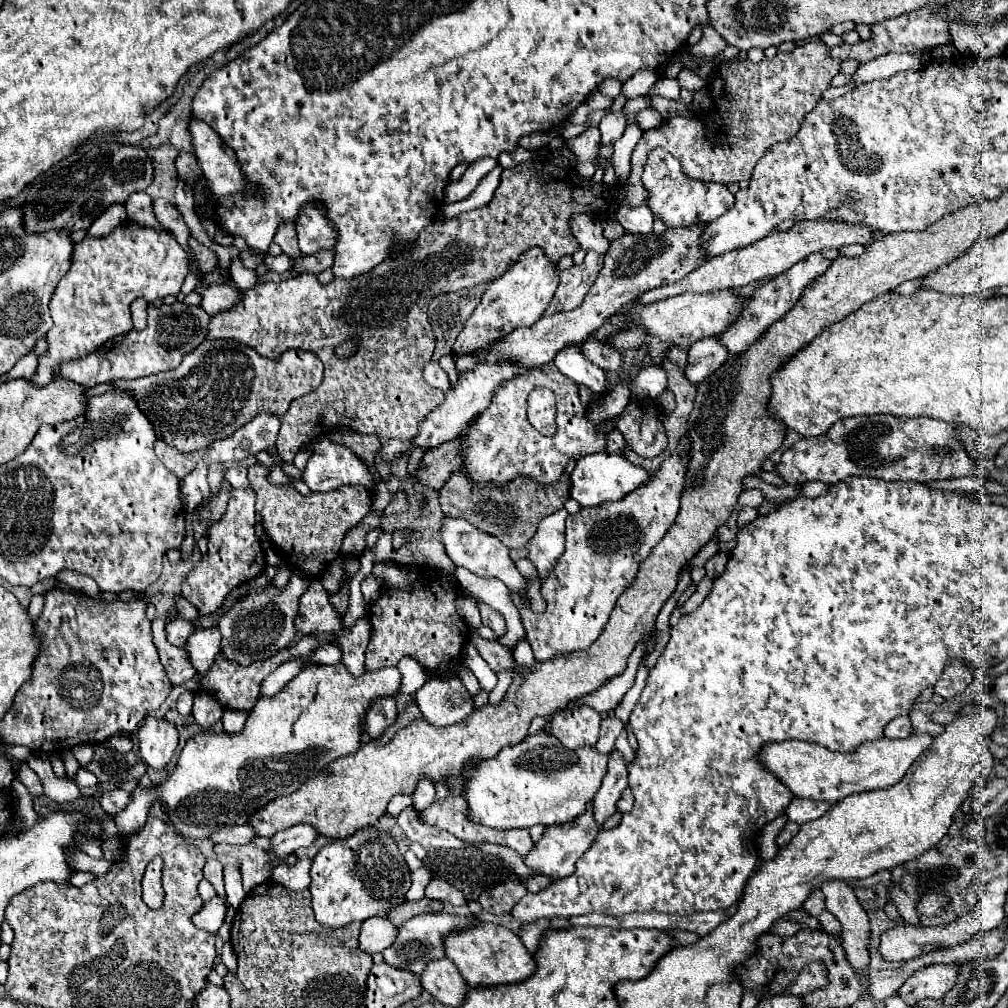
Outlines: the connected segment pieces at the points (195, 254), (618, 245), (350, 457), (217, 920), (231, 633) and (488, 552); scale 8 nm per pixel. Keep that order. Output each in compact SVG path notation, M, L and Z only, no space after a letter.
M189 237L189 247L191 247L189 275L185 277L185 283L183 283L180 290L182 293L185 293L185 295L195 289L197 281L201 279L201 275L211 273L211 271L215 271L215 267L217 267L217 255L215 255L209 247L201 245L195 237Z
M695 223L687 227L677 227L677 229L667 229L665 233L649 233L649 235L633 235L633 233L625 233L623 237L619 237L617 241L611 243L611 249L605 255L605 265L601 269L601 275L597 275L593 287L589 289L589 293L585 295L585 301L581 307L573 309L573 311L563 311L551 317L541 317L533 327L519 327L515 329L511 335L507 335L501 343L497 343L497 347L493 347L493 351L481 351L475 357L465 355L465 357L455 357L457 361L457 369L459 373L469 371L475 367L475 363L483 357L485 361L501 361L501 359L517 359L517 363L523 365L545 365L551 363L553 357L557 355L557 351L561 351L561 347L567 345L577 345L581 341L585 341L595 329L599 329L607 317L619 313L625 305L629 305L637 295L661 287L661 285L669 285L675 283L679 279L683 279L685 275L689 275L691 271L695 271L697 267L701 267L701 263L705 263L709 257L701 259L701 255L697 255L697 235L701 235L701 231L707 227L709 223Z
M321 437L313 443L313 455L303 473L311 491L331 491L343 485L363 485L373 491L377 479L373 471L345 445Z
M217 895L203 903L201 911L193 915L193 925L203 931L217 931L227 917L227 903Z
M293 573L293 579L287 585L287 589L279 591L279 589L267 585L265 591L261 591L261 593L253 591L243 601L229 607L219 617L219 631L223 635L221 653L227 659L233 659L241 665L249 665L257 659L273 657L279 649L289 647L297 633L297 629L293 627L293 615L297 613L299 597L305 593L307 587L309 587L309 579Z
M443 517L441 519L441 541L445 545L445 551L447 551L449 559L457 567L465 567L465 569L469 569L471 573L475 573L475 575L479 575L483 579L489 579L489 577L501 579L509 587L509 591L513 591L521 599L523 607L529 605L529 599L525 599L525 583L527 583L527 579L517 571L513 559L509 557L509 549L503 547L503 543L497 537L479 531L477 527L473 527L465 519Z

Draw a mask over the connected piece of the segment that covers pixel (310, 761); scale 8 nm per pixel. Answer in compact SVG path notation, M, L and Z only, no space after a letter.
M341 663L303 669L277 695L261 697L239 733L197 733L187 741L179 755L177 767L167 775L163 783L151 787L135 787L125 811L113 815L119 837L129 839L131 835L135 835L145 825L153 803L167 805L167 823L173 825L175 831L179 831L183 837L203 839L217 831L217 827L233 827L247 823L251 813L259 811L265 803L281 795L291 795L299 789L299 785L321 773L329 763L357 751L361 745L359 723L363 721L369 703L375 697L397 695L399 683L401 673L395 667L365 671L365 675L361 677L349 675L349 671L341 667Z

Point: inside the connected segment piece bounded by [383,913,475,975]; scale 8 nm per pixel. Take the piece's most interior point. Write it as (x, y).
(420, 939)

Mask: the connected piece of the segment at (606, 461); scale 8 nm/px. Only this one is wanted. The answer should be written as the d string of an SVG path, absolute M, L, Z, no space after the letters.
M593 453L585 455L577 461L573 473L571 473L571 497L581 505L581 507L595 507L605 501L619 501L623 495L643 487L649 483L653 475L639 467L629 463L623 455L607 455L607 453Z

